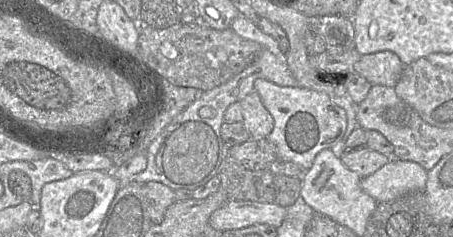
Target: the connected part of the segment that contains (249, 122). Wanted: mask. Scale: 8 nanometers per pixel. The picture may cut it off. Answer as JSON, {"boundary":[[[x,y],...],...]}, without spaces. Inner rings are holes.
{"boundary":[[[252,91],[240,101],[242,106],[242,123],[251,135],[251,139],[266,138],[274,127],[272,115],[263,105],[260,95]]]}

